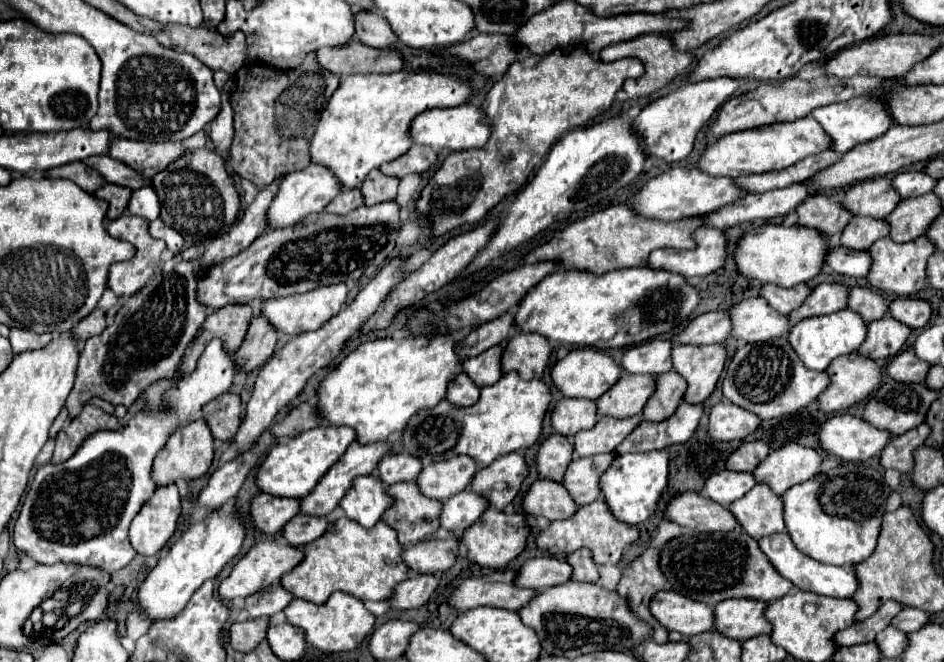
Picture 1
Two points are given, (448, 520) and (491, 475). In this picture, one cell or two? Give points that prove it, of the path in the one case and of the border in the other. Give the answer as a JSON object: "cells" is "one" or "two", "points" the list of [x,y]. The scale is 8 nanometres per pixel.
{"cells":"two","points":[[469,487],[471,488],[471,491],[477,492],[477,495],[486,496],[486,498],[489,500],[490,506]]}

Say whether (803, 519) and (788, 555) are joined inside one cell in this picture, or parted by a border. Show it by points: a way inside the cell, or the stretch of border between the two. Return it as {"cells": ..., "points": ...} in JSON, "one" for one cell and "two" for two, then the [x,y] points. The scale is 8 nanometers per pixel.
{"cells":"two","points":[[786,529],[790,533],[795,547],[800,552],[806,554],[806,556],[811,556],[814,560],[818,560],[819,563],[854,568]]}

